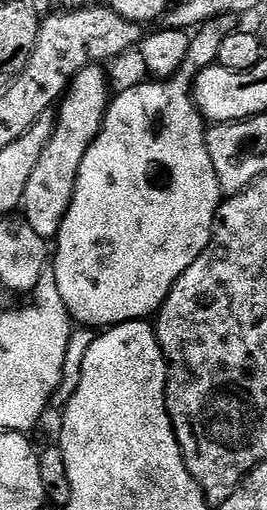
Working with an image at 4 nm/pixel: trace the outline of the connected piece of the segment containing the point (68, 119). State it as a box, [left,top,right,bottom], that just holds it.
[16,66,110,242]

